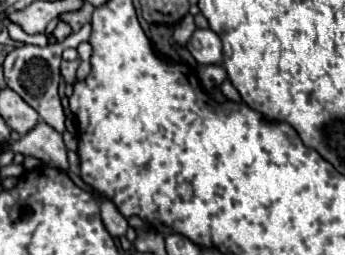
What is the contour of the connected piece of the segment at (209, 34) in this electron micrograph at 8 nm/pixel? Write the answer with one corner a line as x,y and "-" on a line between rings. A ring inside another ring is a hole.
197,28
187,42
187,50
199,64
221,64
221,38
213,30

